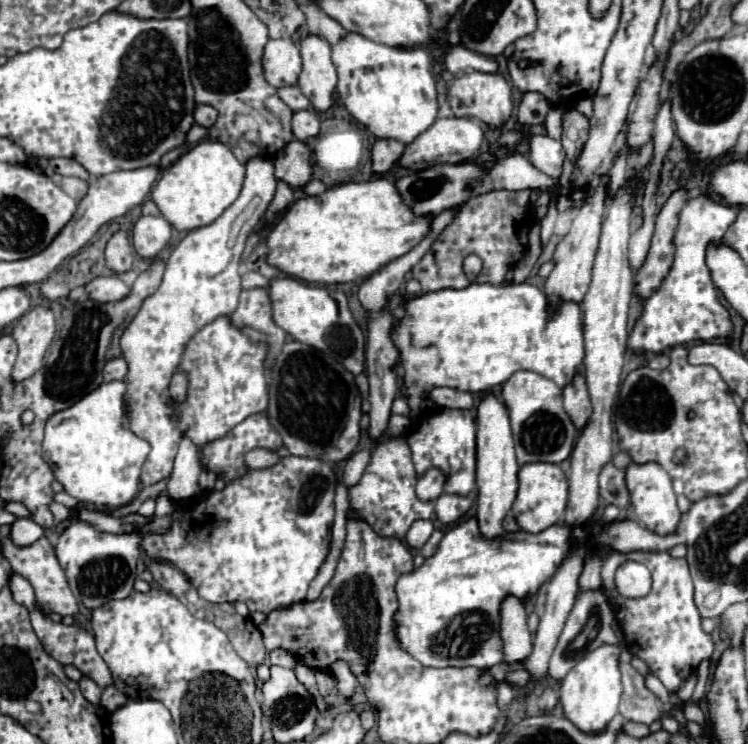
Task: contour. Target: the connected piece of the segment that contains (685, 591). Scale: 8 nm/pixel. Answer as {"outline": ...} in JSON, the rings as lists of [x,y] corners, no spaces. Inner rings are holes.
{"outline":[[[612,552],[604,566],[602,566],[602,586],[606,592],[606,598],[610,600],[616,620],[620,622],[620,630],[626,638],[626,642],[636,642],[632,650],[638,652],[642,660],[646,660],[650,672],[660,678],[660,682],[666,686],[666,690],[678,692],[680,684],[692,676],[698,668],[698,664],[712,656],[714,644],[710,634],[706,634],[700,626],[700,614],[694,604],[694,586],[688,572],[688,564],[684,558],[672,558],[668,552],[630,552],[630,554],[618,554]],[[628,558],[646,558],[646,566],[652,572],[652,590],[644,598],[630,600],[618,594],[614,586],[614,572],[616,568],[626,562]]]}

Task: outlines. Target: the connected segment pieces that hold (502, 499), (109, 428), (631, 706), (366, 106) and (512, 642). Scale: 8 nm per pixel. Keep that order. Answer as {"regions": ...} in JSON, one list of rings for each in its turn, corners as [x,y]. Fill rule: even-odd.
{"regions":[[[[486,394],[478,404],[476,414],[476,486],[478,486],[478,526],[486,538],[496,538],[504,532],[502,520],[510,510],[518,490],[518,462],[510,432],[506,404],[494,394]]],[[[122,380],[104,382],[94,392],[90,392],[82,400],[78,400],[78,404],[72,404],[70,408],[56,412],[46,422],[46,434],[44,434],[46,460],[52,466],[54,478],[76,500],[94,502],[104,508],[120,508],[136,498],[138,484],[140,484],[140,468],[150,452],[150,444],[142,438],[138,438],[132,430],[122,428],[120,418],[124,414],[124,392],[126,392],[126,382],[122,382]]],[[[620,660],[620,672],[622,672],[622,684],[624,694],[620,702],[620,714],[630,722],[642,722],[652,724],[654,720],[660,720],[660,706],[656,704],[656,696],[644,686],[644,676],[638,674],[630,662]]],[[[348,32],[332,46],[332,60],[338,72],[334,98],[376,138],[394,138],[410,144],[436,120],[438,98],[430,72],[432,56],[424,48],[384,46]]],[[[510,596],[502,604],[502,630],[500,636],[504,640],[504,662],[512,666],[510,682],[518,688],[526,686],[528,672],[522,668],[522,660],[532,650],[532,636],[526,624],[526,606],[518,598]]]]}

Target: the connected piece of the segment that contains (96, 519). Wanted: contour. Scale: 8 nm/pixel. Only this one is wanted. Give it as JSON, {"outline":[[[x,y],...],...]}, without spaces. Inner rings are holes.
{"outline":[[[78,510],[78,518],[94,524],[100,532],[112,532],[112,534],[130,532],[136,526],[144,526],[146,522],[152,520],[152,518],[142,518],[138,514],[130,514],[128,518],[118,520],[118,518],[112,518],[112,516],[104,514],[104,512],[90,512],[90,510]]]}

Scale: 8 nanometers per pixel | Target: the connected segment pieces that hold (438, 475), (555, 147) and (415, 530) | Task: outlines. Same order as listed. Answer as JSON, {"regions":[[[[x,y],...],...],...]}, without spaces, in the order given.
{"regions":[[[[438,468],[428,470],[416,484],[416,496],[424,502],[436,500],[444,492],[444,474]]],[[[546,134],[532,136],[532,140],[530,140],[530,160],[544,174],[558,178],[562,174],[564,148],[562,148],[560,140],[552,140]]],[[[416,520],[416,522],[410,526],[408,534],[406,534],[408,546],[414,548],[414,550],[420,550],[420,548],[424,546],[424,542],[430,538],[432,530],[434,530],[434,526],[432,526],[430,520]]]]}

